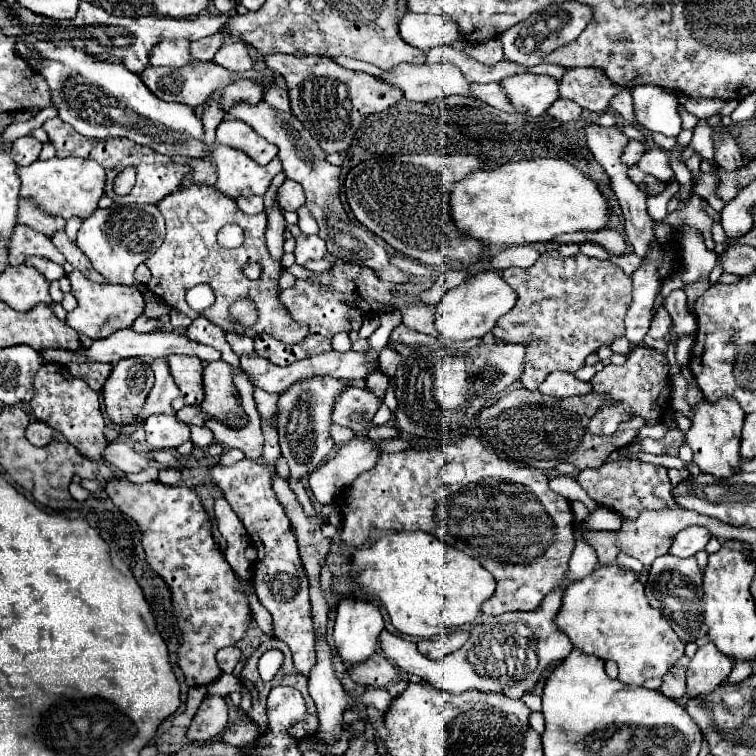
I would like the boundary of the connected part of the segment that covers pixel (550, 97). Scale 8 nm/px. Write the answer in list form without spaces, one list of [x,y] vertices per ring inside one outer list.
[[[532,72],[514,74],[502,80],[502,86],[514,108],[532,116],[542,116],[560,98],[560,80]]]

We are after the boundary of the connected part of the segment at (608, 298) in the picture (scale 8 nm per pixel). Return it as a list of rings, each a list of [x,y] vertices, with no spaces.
[[[550,250],[532,268],[506,268],[502,278],[516,290],[518,302],[498,320],[492,334],[504,342],[528,346],[528,362],[520,376],[526,390],[536,390],[550,372],[580,370],[588,354],[624,336],[624,316],[632,302],[632,278],[612,262],[584,254],[562,256]]]

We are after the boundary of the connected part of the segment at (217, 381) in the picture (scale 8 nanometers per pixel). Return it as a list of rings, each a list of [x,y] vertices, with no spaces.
[[[224,360],[210,362],[204,368],[204,400],[202,412],[228,428],[248,426],[248,416],[240,404],[238,388],[234,386],[234,368]]]

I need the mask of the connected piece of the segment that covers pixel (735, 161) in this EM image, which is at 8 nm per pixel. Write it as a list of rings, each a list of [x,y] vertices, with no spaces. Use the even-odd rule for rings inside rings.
[[[714,114],[714,116],[706,118],[706,124],[712,128],[716,162],[718,162],[724,170],[736,170],[736,168],[740,168],[740,166],[744,164],[740,146],[738,146],[738,142],[726,132],[726,128],[722,126],[722,116],[720,116],[720,114]]]

